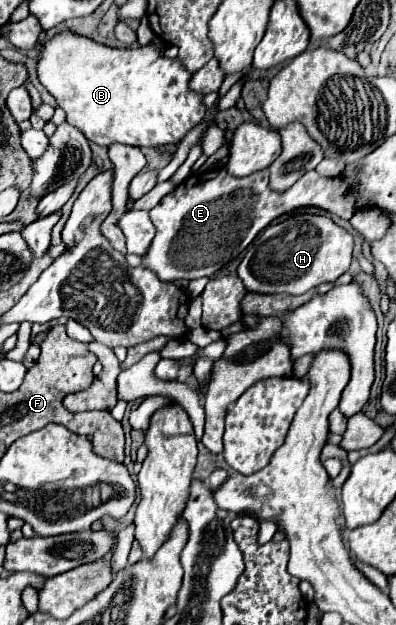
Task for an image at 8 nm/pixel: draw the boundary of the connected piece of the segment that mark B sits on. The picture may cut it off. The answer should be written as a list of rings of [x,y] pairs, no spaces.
[[[72,32],[56,34],[40,50],[38,78],[66,112],[66,122],[82,130],[82,134],[100,146],[114,142],[132,146],[160,146],[180,142],[206,114],[202,94],[188,90],[190,74],[178,58],[166,58],[154,42],[140,48],[108,48]]]

